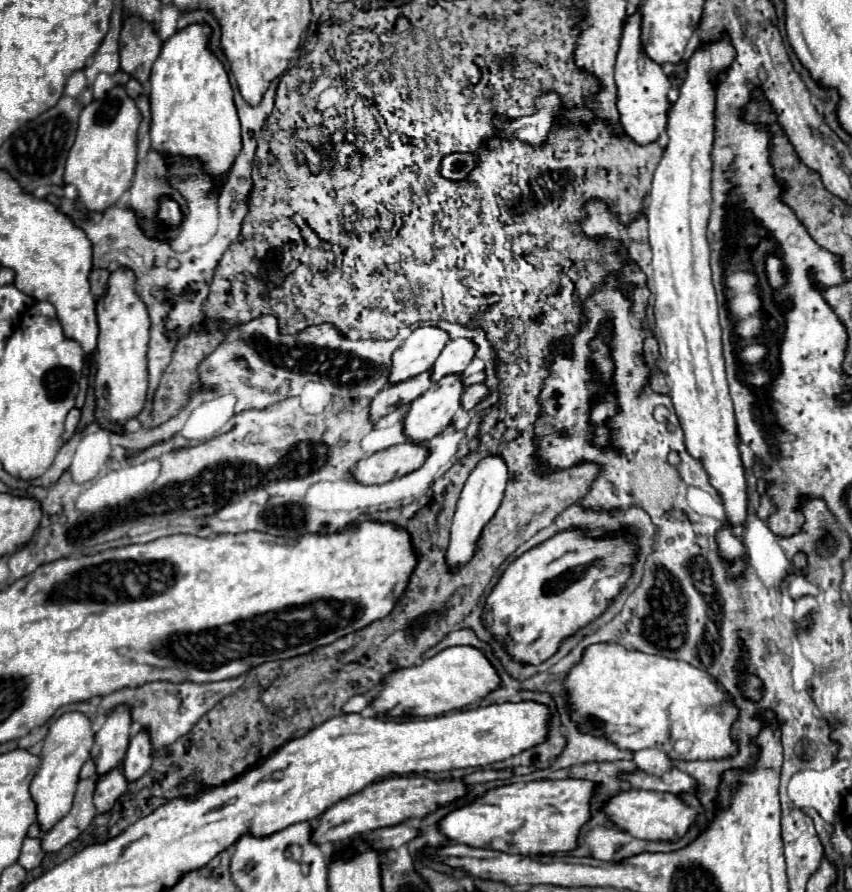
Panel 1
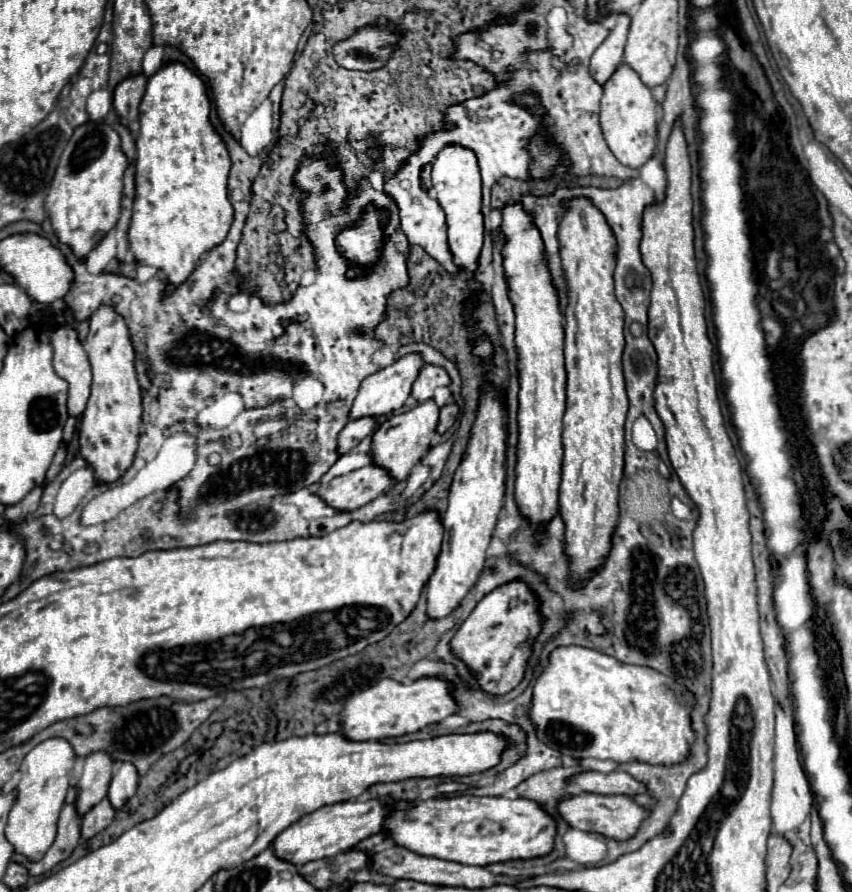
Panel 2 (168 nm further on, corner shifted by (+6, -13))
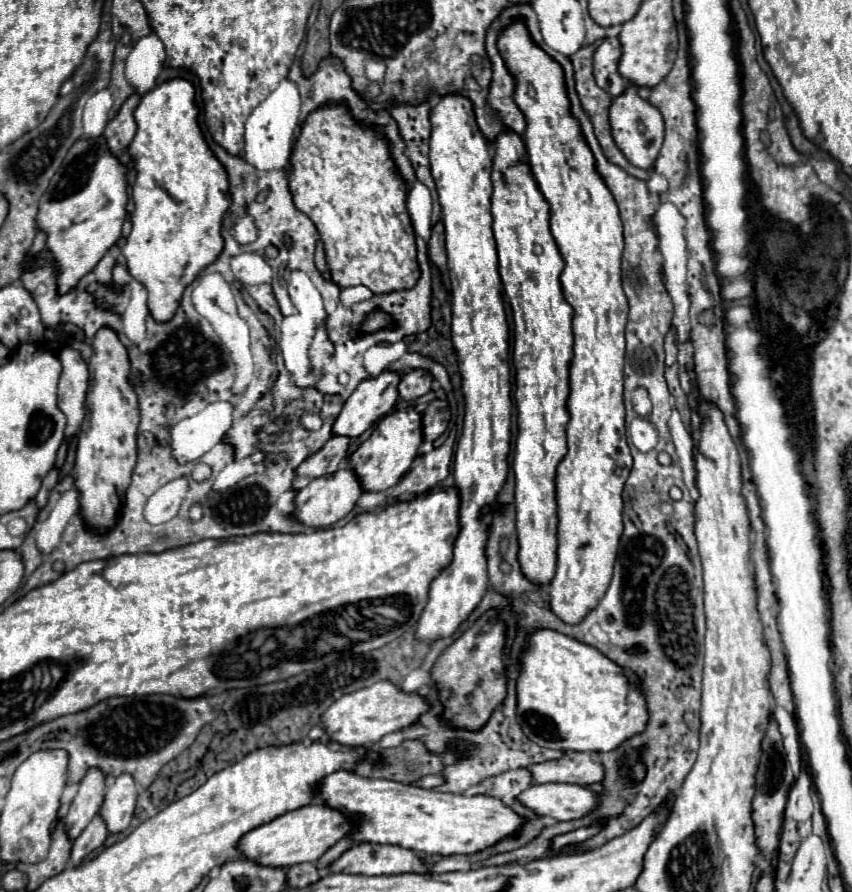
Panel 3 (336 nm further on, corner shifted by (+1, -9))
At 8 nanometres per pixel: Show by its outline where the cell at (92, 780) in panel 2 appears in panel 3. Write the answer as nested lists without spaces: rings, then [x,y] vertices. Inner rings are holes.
[[[90,769],[80,783],[80,789],[70,805],[68,815],[64,817],[66,835],[72,841],[86,829],[86,825],[100,811],[100,805],[104,801],[104,789],[106,789],[106,777],[98,769]]]

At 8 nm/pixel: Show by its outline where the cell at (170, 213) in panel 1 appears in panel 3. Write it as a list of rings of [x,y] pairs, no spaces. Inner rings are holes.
[[[172,79],[148,91],[140,99],[134,119],[138,131],[128,145],[128,153],[134,161],[136,171],[136,179],[132,185],[134,213],[132,231],[120,253],[126,259],[128,273],[148,291],[148,309],[152,319],[164,323],[174,317],[184,289],[198,277],[204,267],[214,263],[222,253],[222,219],[228,213],[228,205],[232,203],[232,199],[228,197],[228,177],[224,173],[224,167],[208,149],[198,127],[198,109],[194,105],[194,87],[190,81]]]

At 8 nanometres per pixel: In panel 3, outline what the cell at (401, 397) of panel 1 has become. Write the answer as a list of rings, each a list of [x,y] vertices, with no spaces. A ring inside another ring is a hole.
[[[332,437],[320,451],[316,451],[314,455],[310,455],[300,463],[300,467],[296,469],[296,475],[316,479],[322,475],[336,473],[338,465],[348,455],[348,445],[350,445],[348,437]]]

